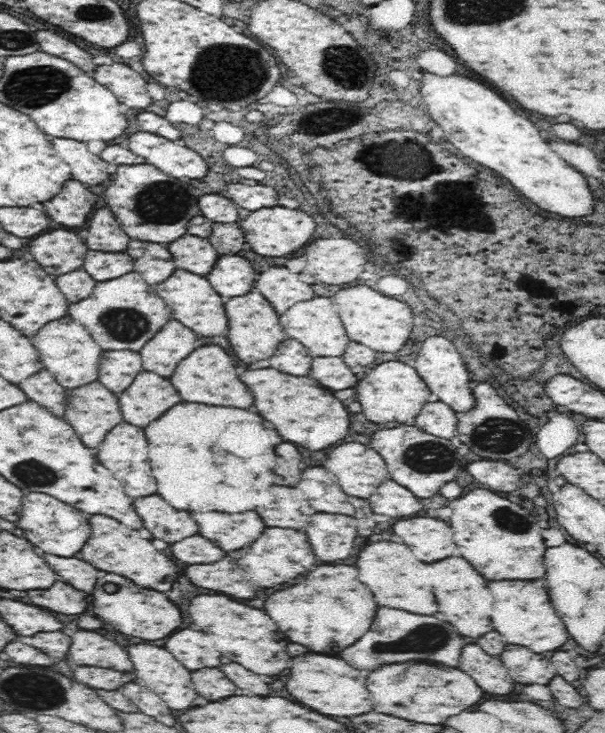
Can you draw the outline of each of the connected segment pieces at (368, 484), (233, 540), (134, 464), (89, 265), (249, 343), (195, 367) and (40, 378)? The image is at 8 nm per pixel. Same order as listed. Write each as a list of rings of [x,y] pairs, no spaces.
[[[346,442],[334,448],[328,454],[324,468],[330,470],[344,492],[354,498],[370,500],[370,496],[376,494],[376,488],[390,478],[384,458],[360,442]]]
[[[192,512],[200,524],[200,534],[216,542],[224,552],[238,550],[264,532],[264,522],[256,512],[244,514],[222,514],[222,512]]]
[[[122,422],[114,430],[110,430],[110,434],[96,448],[96,452],[98,462],[112,470],[114,476],[122,478],[122,470],[134,470],[138,468],[138,462],[148,462],[148,442],[144,436],[144,428]]]
[[[90,250],[86,254],[82,270],[90,274],[94,282],[108,282],[134,272],[134,262],[126,250],[124,252]]]
[[[250,292],[240,298],[230,298],[230,300],[226,300],[224,306],[226,306],[226,316],[228,316],[228,326],[230,326],[230,330],[226,334],[228,334],[230,344],[236,350],[236,356],[242,362],[252,364],[258,360],[266,360],[276,352],[276,348],[282,340],[288,340],[288,334],[286,334],[284,326],[280,324],[280,316],[278,316],[276,308],[268,302],[268,298],[260,296],[258,292]]]
[[[202,346],[194,350],[188,358],[184,358],[178,364],[176,372],[170,376],[170,382],[174,384],[184,402],[198,402],[210,406],[238,406],[238,408],[250,408],[254,402],[252,392],[238,380],[232,356],[220,346]]]
[[[40,370],[38,374],[26,378],[18,384],[20,390],[28,396],[28,402],[38,402],[46,406],[54,416],[62,416],[66,412],[66,392],[48,370]]]

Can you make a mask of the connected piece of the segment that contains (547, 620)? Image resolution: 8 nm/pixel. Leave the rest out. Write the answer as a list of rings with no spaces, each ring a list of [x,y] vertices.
[[[502,580],[502,582],[490,582],[488,588],[494,594],[492,624],[494,624],[494,630],[504,636],[506,644],[520,644],[534,650],[536,654],[550,652],[550,650],[556,652],[556,648],[566,644],[568,632],[562,620],[556,616],[542,580],[536,580],[536,582]]]

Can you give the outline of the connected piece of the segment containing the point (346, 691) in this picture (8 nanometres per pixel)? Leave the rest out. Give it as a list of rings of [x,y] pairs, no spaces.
[[[304,654],[292,660],[294,664],[290,668],[286,688],[304,706],[326,716],[358,716],[372,710],[370,694],[366,690],[368,672],[352,668],[342,658],[324,656],[324,654]]]

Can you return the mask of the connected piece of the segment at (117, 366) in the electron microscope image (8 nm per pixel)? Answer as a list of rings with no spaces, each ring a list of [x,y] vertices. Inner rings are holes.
[[[104,350],[102,360],[100,360],[98,382],[102,382],[110,392],[118,394],[130,388],[132,380],[136,380],[140,372],[144,372],[140,352],[134,352],[134,350],[108,350],[106,352]]]

